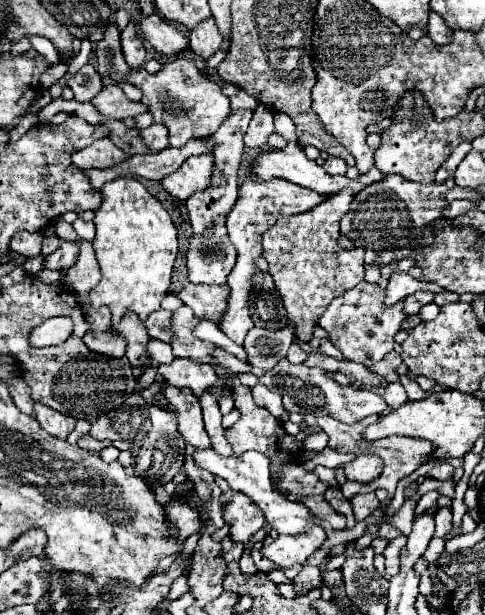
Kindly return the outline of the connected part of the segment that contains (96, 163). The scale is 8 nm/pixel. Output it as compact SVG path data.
M105 137L105 139L99 139L99 141L95 141L93 145L81 149L81 151L75 151L73 153L73 165L77 165L79 169L85 169L85 167L105 169L105 167L119 163L125 157L127 155L119 147L115 147L115 143L111 143Z

